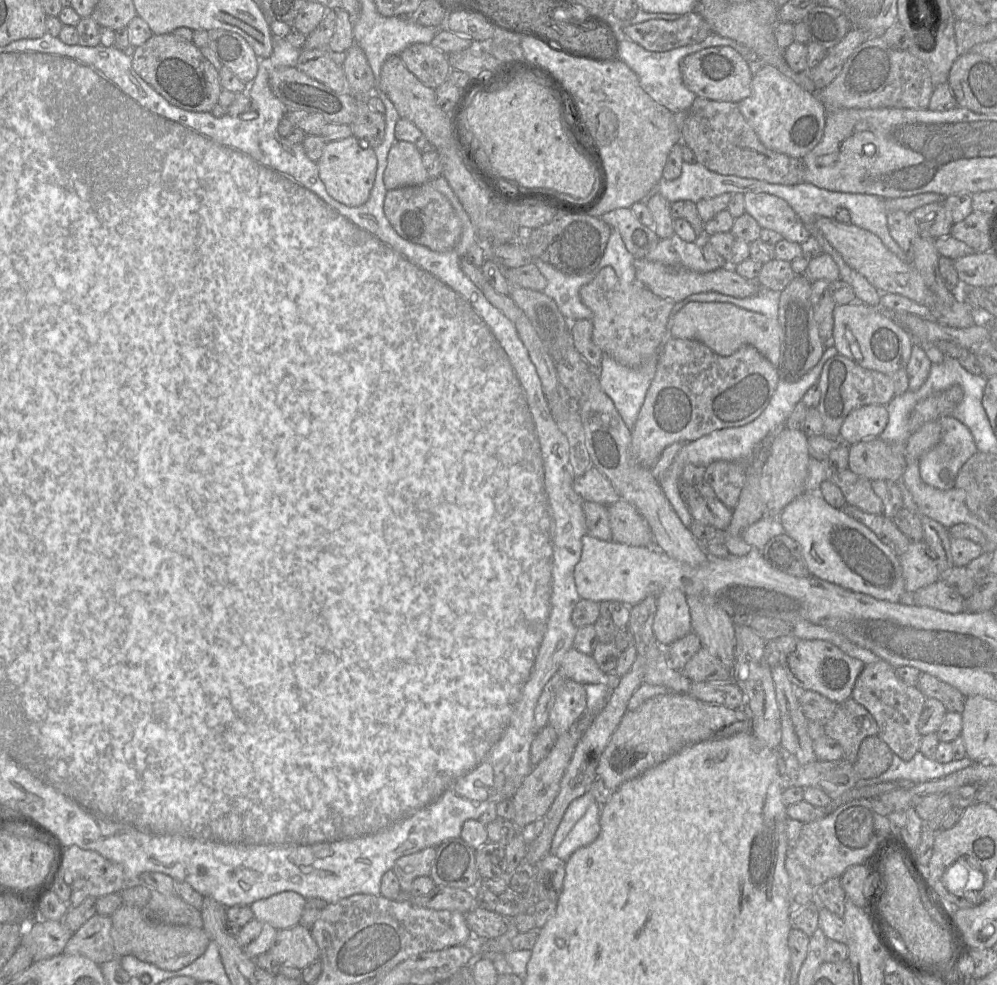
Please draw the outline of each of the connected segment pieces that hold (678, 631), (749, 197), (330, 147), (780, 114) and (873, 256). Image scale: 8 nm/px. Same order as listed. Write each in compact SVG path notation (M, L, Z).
M678 589L663 590L656 595L656 613L653 621L655 640L662 647L692 632L686 595Z
M748 192L744 194L744 204L745 212L750 214L761 228L776 231L784 239L801 244L811 236L793 208L782 198L764 192Z
M353 135L327 142L317 166L326 191L336 201L356 207L369 198L376 177L377 157L367 142L359 141Z
M764 64L752 77L752 92L738 104L741 114L768 149L801 159L824 134L826 107L814 93L805 90L776 67Z
M819 217L815 226L841 254L845 262L863 275L879 292L900 294L928 308L934 305L934 295L918 270L911 263L898 258L872 232L852 223L841 223L828 217Z

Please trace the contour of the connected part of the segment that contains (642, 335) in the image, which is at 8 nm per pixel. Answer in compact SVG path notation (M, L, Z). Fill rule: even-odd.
M611 266L601 268L591 282L581 287L580 298L592 312L594 343L604 355L630 367L643 365L658 351L676 304L671 298L655 295L637 280L630 288L622 288Z

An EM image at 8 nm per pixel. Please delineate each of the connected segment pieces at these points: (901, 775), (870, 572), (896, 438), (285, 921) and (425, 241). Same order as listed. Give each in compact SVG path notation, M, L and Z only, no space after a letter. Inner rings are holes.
M920 750L910 760L903 760L894 754L892 762L886 771L877 777L859 778L854 787L895 780L908 780L913 784L918 784L948 775L969 766L971 763L972 761L967 756L960 760L953 759L947 763L940 763L935 759L927 758Z
M806 491L790 502L778 518L785 533L799 544L810 575L878 600L900 601L905 581L899 556L869 528L830 506L818 492Z
M913 392L895 396L887 405L888 423L879 438L891 445L904 445L912 433L909 432L909 417L918 403Z
M288 890L257 900L250 908L254 918L281 930L299 923L306 900L301 894Z
M429 181L387 190L383 210L397 234L409 242L436 252L446 252L453 249L460 240L460 219L450 201L433 188Z

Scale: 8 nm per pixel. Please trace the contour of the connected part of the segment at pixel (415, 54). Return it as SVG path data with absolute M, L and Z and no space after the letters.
M415 43L400 54L407 69L424 85L436 89L445 82L452 70L447 55L431 43Z

